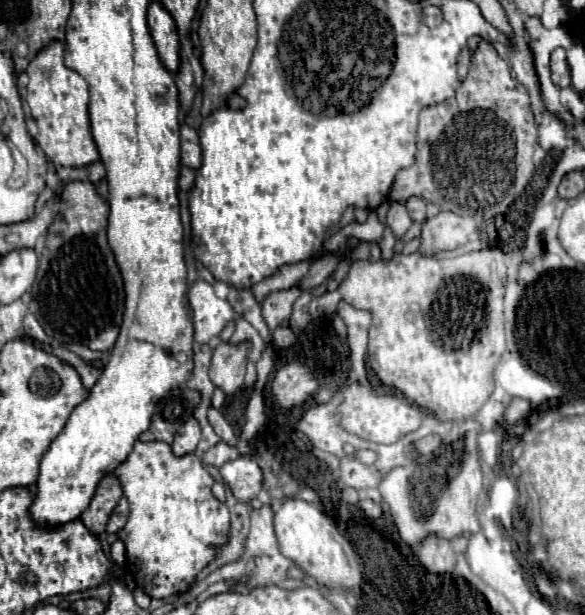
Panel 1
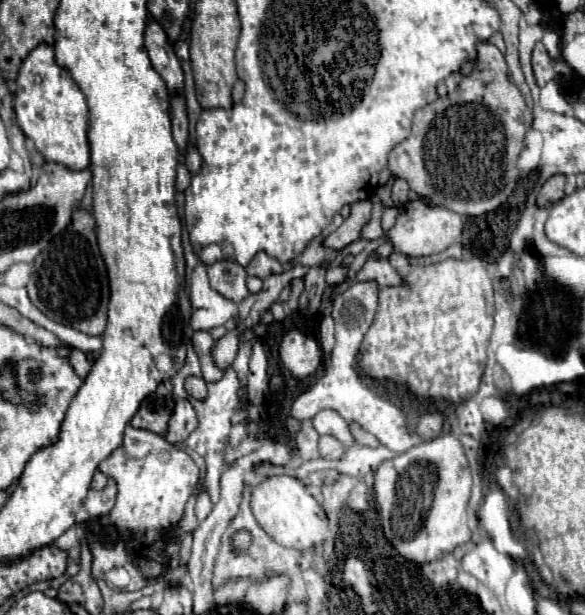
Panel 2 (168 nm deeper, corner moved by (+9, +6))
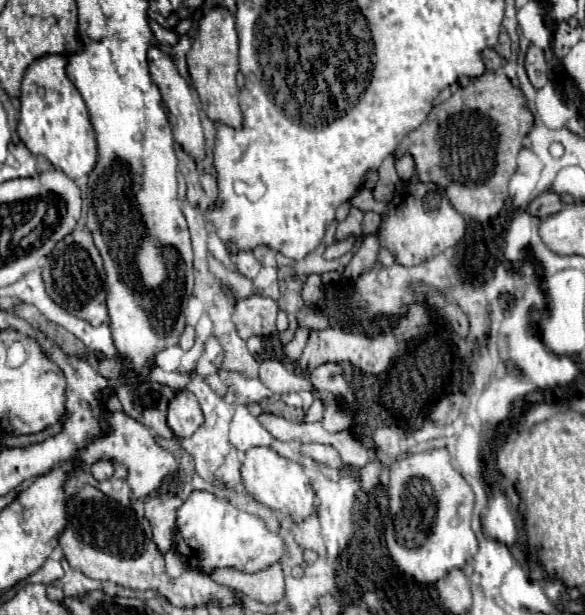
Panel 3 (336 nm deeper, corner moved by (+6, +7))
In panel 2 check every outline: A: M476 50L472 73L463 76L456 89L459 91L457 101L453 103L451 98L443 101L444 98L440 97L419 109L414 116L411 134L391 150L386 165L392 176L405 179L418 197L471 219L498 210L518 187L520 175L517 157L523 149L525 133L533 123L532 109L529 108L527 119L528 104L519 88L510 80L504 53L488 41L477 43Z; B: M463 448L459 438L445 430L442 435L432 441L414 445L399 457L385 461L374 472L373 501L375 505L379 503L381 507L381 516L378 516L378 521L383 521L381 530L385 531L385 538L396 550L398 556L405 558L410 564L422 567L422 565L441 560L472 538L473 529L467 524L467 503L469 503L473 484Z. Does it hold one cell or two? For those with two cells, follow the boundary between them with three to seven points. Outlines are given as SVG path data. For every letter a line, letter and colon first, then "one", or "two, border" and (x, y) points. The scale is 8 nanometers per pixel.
A: one
B: one

